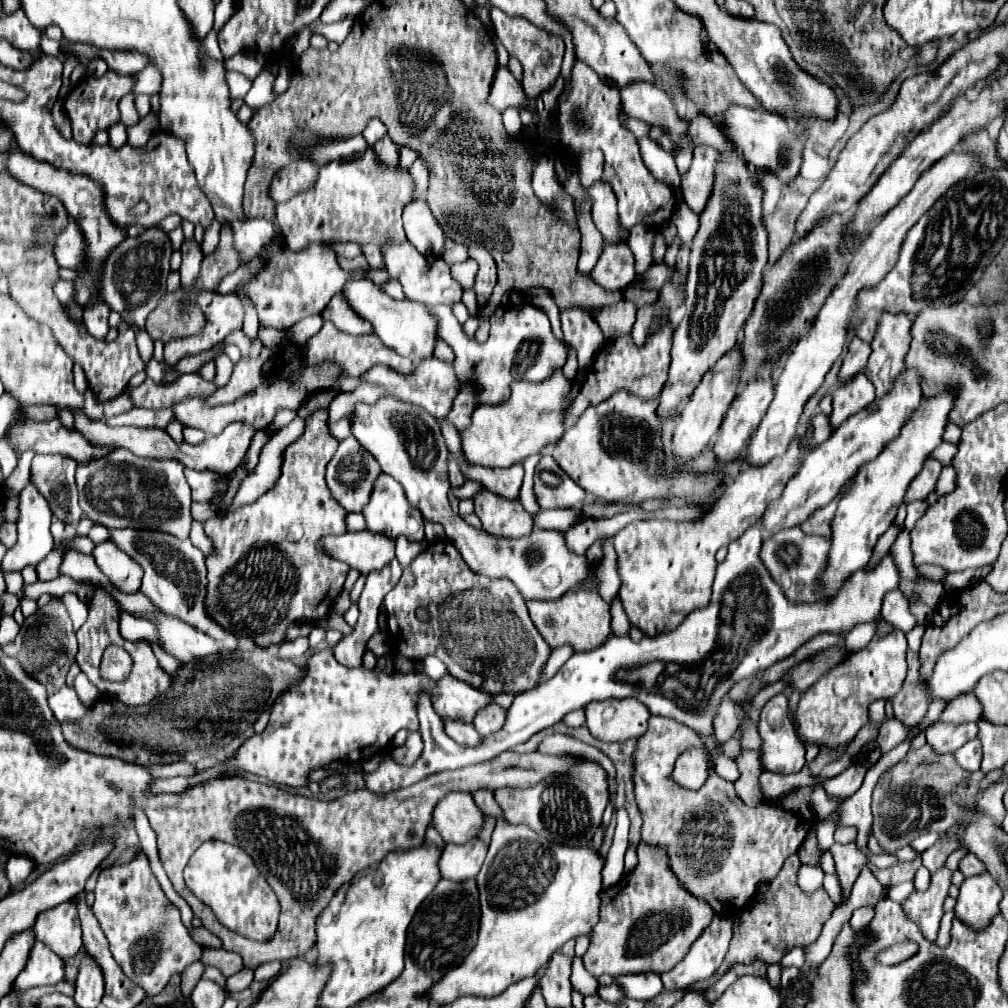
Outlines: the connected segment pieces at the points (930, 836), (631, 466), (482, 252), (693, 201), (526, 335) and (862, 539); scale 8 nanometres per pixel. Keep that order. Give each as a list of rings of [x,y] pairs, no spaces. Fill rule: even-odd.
[[[928,832],[925,834],[920,835],[920,837],[917,837],[914,839],[909,845],[918,851],[918,853],[924,852],[929,847],[933,846],[937,839],[941,837],[942,834],[937,834],[936,832]]]
[[[616,391],[614,397],[598,405],[590,405],[562,439],[554,445],[558,465],[586,491],[606,501],[640,503],[644,499],[682,497],[696,501],[696,493],[710,493],[720,485],[720,475],[710,473],[692,477],[688,473],[666,475],[662,471],[662,427],[654,417],[658,399],[644,401],[632,393]]]
[[[470,245],[468,247],[468,255],[472,259],[476,259],[478,265],[480,265],[478,275],[476,275],[474,291],[476,291],[478,305],[486,305],[488,297],[492,295],[492,289],[496,285],[496,263],[494,263],[492,255],[482,245]]]
[[[694,147],[694,161],[682,179],[686,205],[700,215],[712,197],[720,153],[714,147]]]
[[[504,299],[504,305],[490,317],[490,337],[486,343],[476,343],[462,333],[460,323],[456,321],[448,305],[434,305],[430,311],[438,319],[438,333],[452,345],[456,355],[454,369],[458,377],[474,377],[482,385],[482,397],[478,401],[504,401],[510,393],[510,385],[518,379],[526,381],[544,381],[556,367],[562,367],[566,361],[566,345],[558,341],[552,333],[548,315],[530,303],[530,299]]]
[[[942,393],[926,401],[924,407],[920,407],[914,417],[902,427],[900,437],[890,441],[874,461],[858,469],[858,475],[854,477],[848,493],[840,499],[836,517],[832,521],[832,547],[828,555],[828,569],[822,575],[828,597],[838,591],[838,585],[842,585],[842,581],[850,577],[850,573],[870,561],[878,537],[892,525],[898,505],[904,501],[908,483],[912,481],[912,477],[918,475],[918,469],[922,469],[922,461],[932,453],[934,447],[938,447],[944,425],[948,421],[948,413],[952,409],[952,399],[952,393]]]

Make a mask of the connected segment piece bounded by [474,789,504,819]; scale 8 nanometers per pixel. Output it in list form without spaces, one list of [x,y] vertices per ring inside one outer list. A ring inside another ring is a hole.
[[[488,789],[474,791],[474,799],[476,799],[478,807],[480,807],[484,813],[492,815],[494,819],[504,819],[504,813],[502,813],[502,809],[496,805],[496,801],[494,801],[494,797],[492,797],[492,791],[488,791]]]

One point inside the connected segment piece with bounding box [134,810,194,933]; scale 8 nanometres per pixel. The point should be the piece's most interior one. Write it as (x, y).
(147, 837)

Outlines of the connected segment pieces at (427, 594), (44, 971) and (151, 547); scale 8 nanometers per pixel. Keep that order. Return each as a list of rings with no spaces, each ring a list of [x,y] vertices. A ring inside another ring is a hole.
[[[434,541],[430,543],[410,567],[404,569],[398,585],[386,595],[384,599],[388,611],[388,629],[394,639],[394,647],[400,655],[420,661],[422,653],[430,653],[440,657],[452,677],[460,681],[470,681],[474,687],[486,689],[488,693],[522,693],[536,685],[540,669],[548,659],[550,647],[534,627],[526,601],[520,595],[518,587],[510,579],[490,579],[484,575],[476,575],[466,561],[462,559],[460,551],[448,541]],[[418,607],[428,607],[430,621],[424,623],[416,617]]]
[[[34,941],[28,963],[14,981],[16,989],[24,991],[36,985],[55,985],[60,981],[64,981],[64,959],[42,941]]]
[[[108,529],[110,541],[120,547],[124,553],[134,557],[144,569],[142,579],[142,593],[152,599],[152,603],[162,609],[166,615],[178,617],[192,627],[204,631],[206,635],[214,637],[224,651],[236,651],[238,649],[238,635],[222,629],[214,619],[206,615],[204,609],[204,595],[206,595],[206,557],[204,553],[192,545],[190,539],[178,539],[170,533],[162,531],[150,531],[150,529]]]

